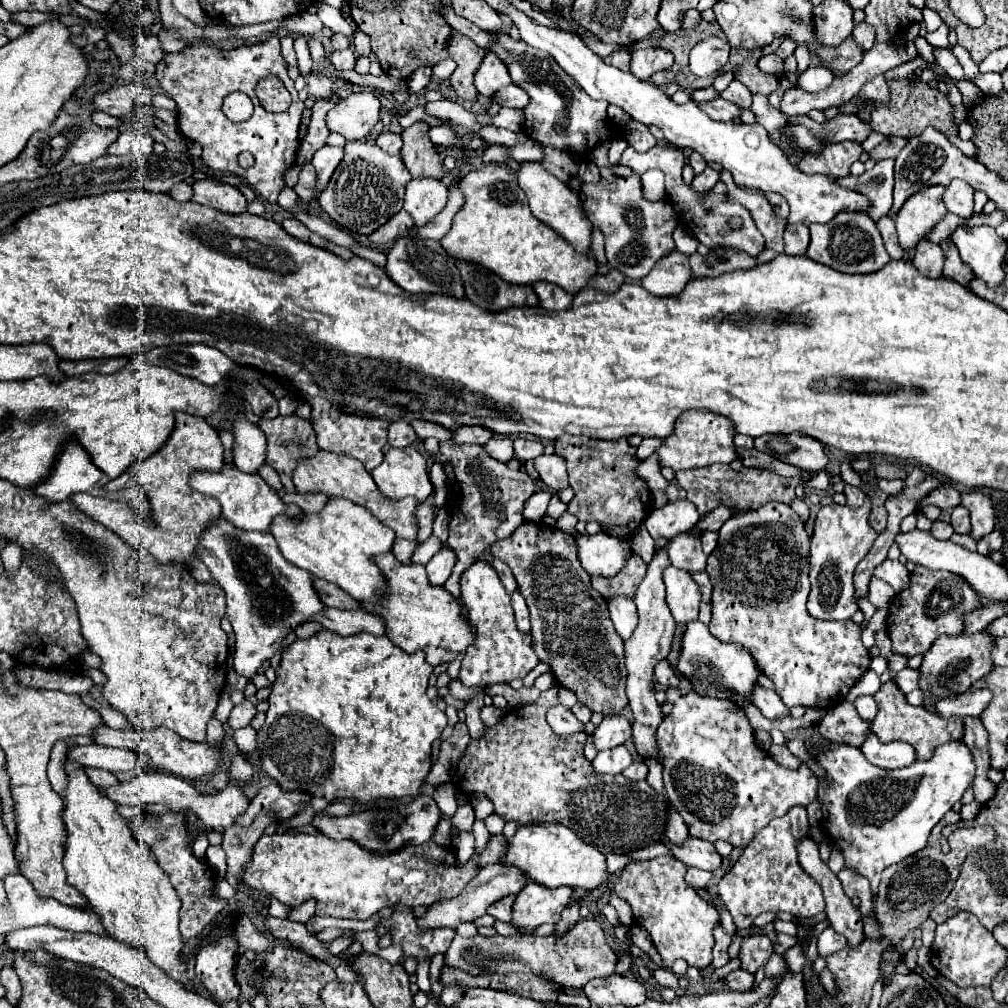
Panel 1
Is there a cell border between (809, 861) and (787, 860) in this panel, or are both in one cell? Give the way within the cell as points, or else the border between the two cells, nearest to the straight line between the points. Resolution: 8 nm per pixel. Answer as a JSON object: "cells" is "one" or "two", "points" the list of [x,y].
{"cells":"two","points":[[807,837],[803,838],[796,847],[799,866],[803,868],[804,873],[808,874],[808,877],[811,877],[819,884],[824,898]]}

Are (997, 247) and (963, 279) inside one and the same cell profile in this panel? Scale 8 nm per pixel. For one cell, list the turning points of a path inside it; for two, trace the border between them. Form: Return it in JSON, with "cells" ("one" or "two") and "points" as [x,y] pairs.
{"cells":"two","points":[[948,240],[959,250],[961,260],[971,267],[974,277]]}

